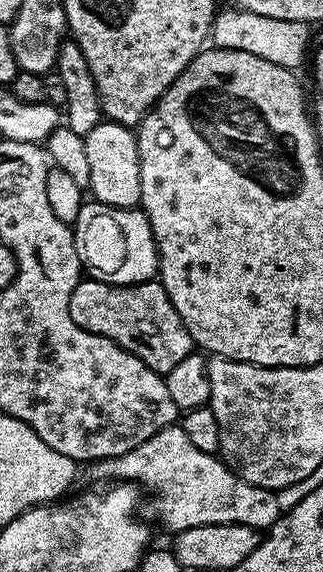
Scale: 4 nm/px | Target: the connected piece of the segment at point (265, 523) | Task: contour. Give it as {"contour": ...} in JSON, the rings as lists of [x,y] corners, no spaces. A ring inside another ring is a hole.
{"contour":[[[178,424],[162,428],[162,432],[122,456],[100,459],[94,470],[100,478],[131,482],[145,491],[148,489],[152,493],[153,512],[172,532],[198,528],[202,524],[246,524],[267,532],[282,513],[275,490],[258,488],[242,480],[216,454],[194,448]]]}

